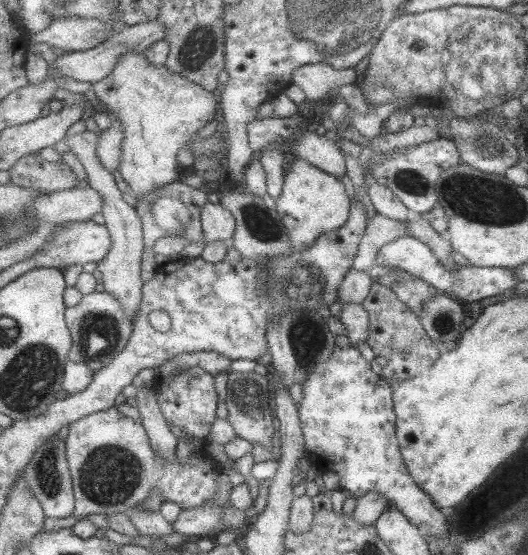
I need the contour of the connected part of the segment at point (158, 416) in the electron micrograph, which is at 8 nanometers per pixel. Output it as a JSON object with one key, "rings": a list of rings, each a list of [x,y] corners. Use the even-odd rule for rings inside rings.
{"rings":[[[150,385],[136,388],[136,407],[152,450],[158,457],[163,457],[164,461],[171,461],[177,446],[177,438],[168,430],[169,423],[166,423],[155,397],[156,391]]]}

